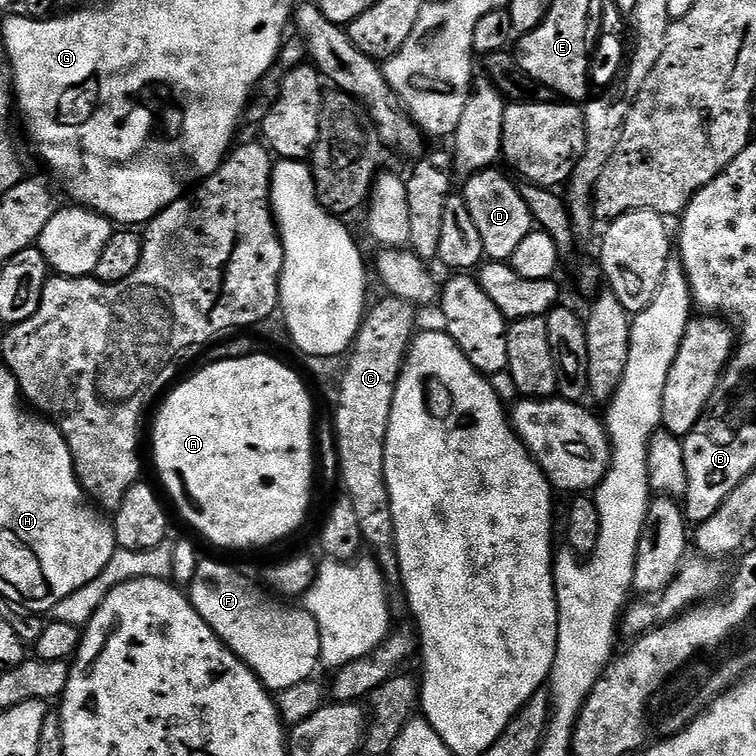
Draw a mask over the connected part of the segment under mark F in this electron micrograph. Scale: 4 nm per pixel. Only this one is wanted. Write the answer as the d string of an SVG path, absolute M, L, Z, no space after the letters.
M204 558L199 561L186 592L200 617L257 676L260 683L269 690L279 690L309 679L316 664L318 668L321 663L320 631L318 622L314 622L314 618L303 607L291 608L288 605L291 603L281 602L263 587L260 588L255 588L230 565Z

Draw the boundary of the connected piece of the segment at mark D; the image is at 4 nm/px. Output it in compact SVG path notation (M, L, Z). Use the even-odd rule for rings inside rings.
M495 167L485 168L467 177L463 181L462 195L466 210L470 210L470 218L474 218L478 238L482 238L485 257L492 262L508 262L518 248L518 242L534 231L534 221L521 189L516 189L502 173L496 171Z

